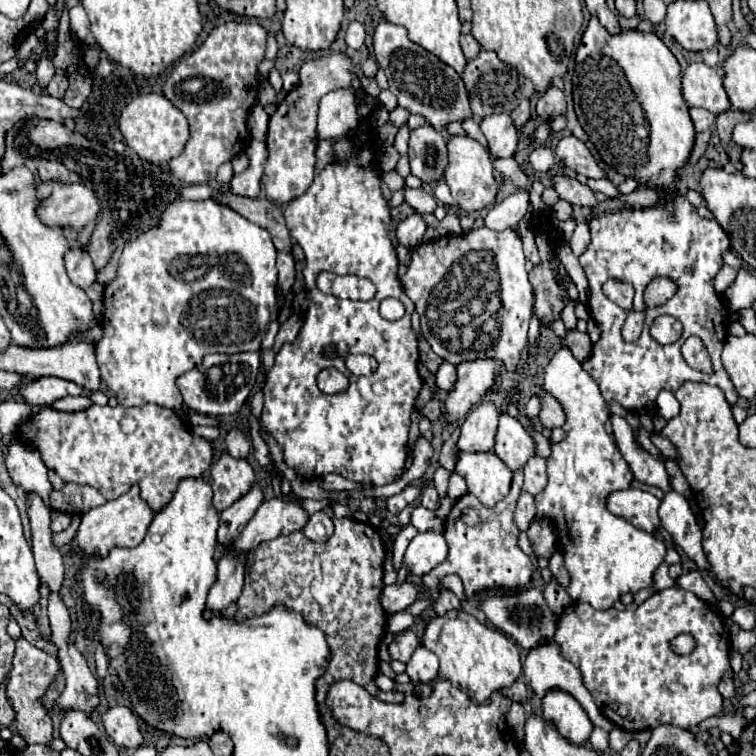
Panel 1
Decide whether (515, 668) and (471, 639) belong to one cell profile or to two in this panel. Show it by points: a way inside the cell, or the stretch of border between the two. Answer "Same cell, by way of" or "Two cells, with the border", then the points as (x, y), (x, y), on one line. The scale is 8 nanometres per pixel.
Same cell, by way of (514, 667), (490, 657)

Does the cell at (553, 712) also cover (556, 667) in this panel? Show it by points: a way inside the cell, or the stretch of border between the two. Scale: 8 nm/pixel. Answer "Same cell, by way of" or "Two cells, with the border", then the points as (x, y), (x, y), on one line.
Two cells, with the border (542, 701), (544, 696), (552, 690), (561, 690), (568, 693), (584, 708), (588, 718), (595, 727)

